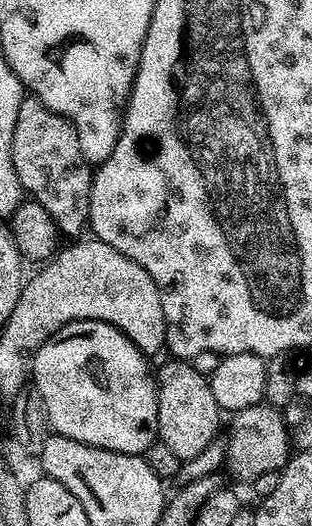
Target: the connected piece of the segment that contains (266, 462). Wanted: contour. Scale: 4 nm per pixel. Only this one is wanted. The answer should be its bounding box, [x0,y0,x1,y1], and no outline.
[225,404,291,484]

